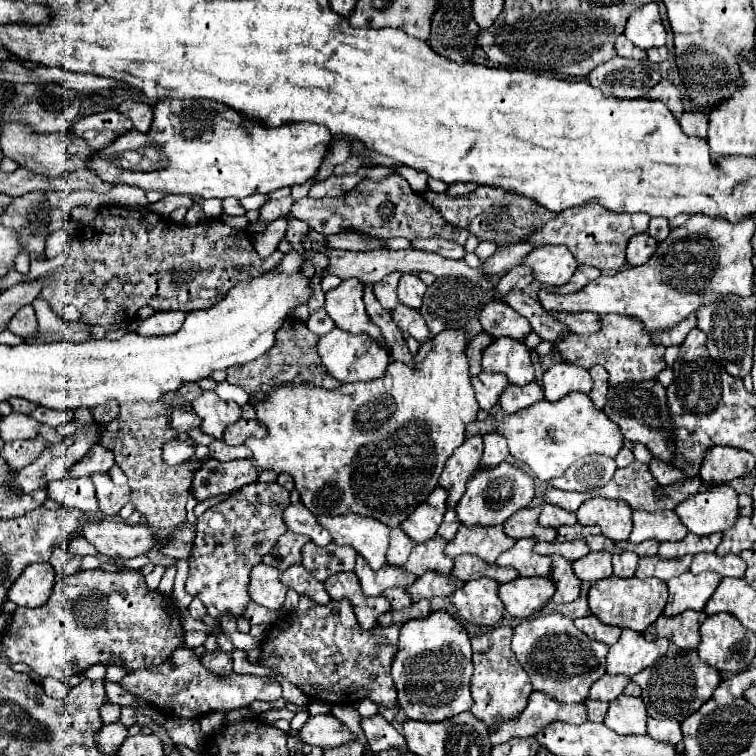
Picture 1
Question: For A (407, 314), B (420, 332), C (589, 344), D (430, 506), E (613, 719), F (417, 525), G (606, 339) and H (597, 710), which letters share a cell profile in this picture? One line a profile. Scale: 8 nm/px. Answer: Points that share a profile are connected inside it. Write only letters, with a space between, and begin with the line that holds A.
A B
C G
D F
E
H

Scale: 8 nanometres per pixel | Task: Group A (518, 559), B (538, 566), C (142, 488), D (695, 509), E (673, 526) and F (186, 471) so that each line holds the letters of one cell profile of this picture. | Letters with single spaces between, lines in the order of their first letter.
A B
C F
D
E

